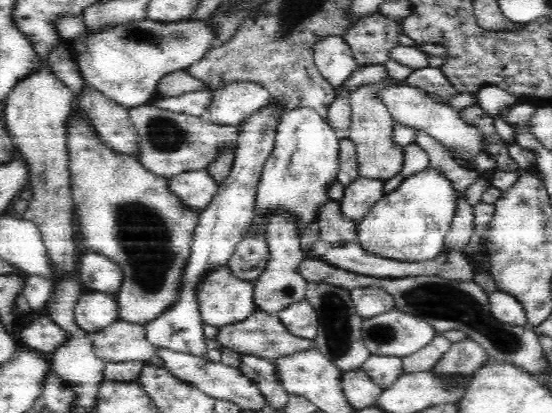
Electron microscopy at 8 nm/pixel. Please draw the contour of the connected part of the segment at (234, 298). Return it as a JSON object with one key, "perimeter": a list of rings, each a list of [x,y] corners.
{"perimeter":[[[228,263],[209,269],[196,283],[195,299],[199,302],[199,311],[204,323],[223,327],[224,324],[235,323],[247,319],[257,309],[254,302],[253,281],[241,281],[229,272]]]}

